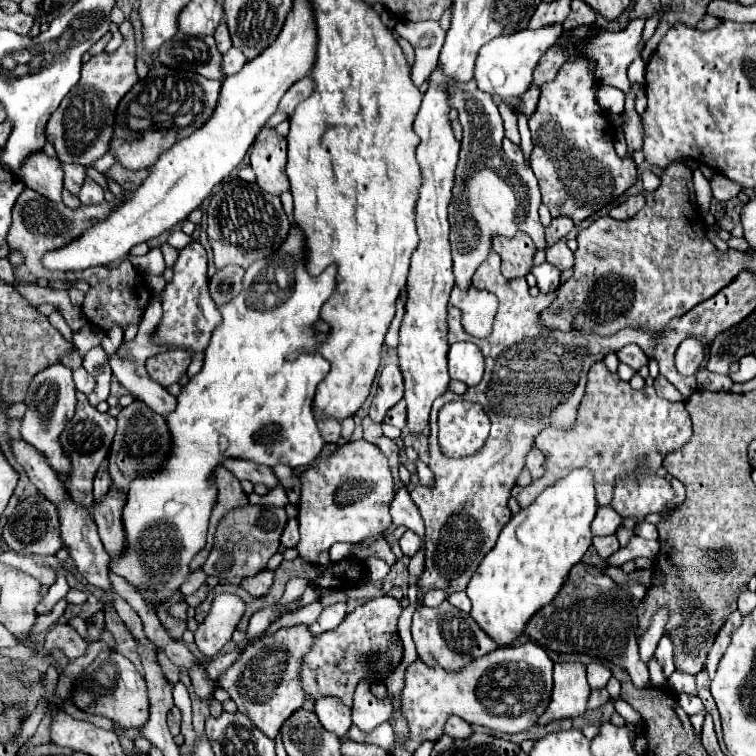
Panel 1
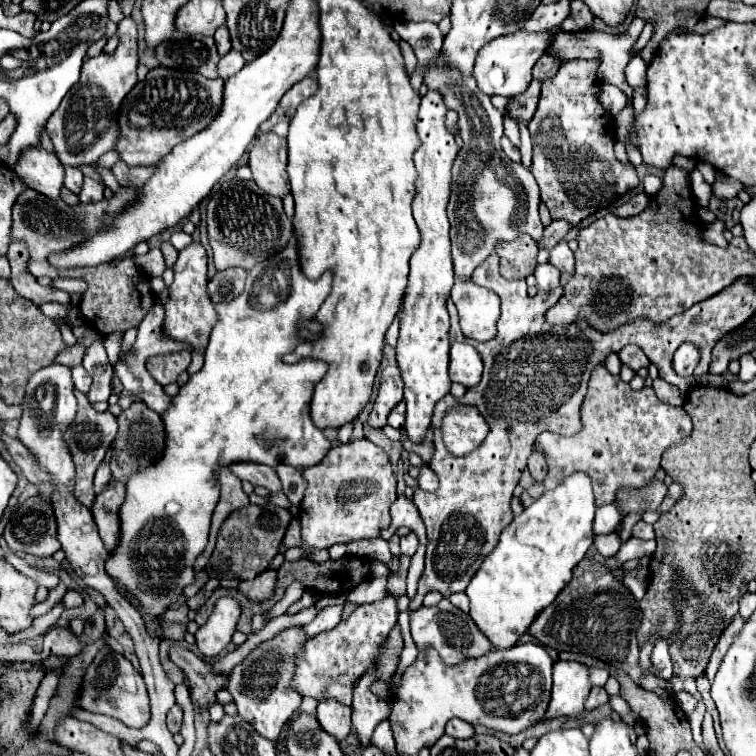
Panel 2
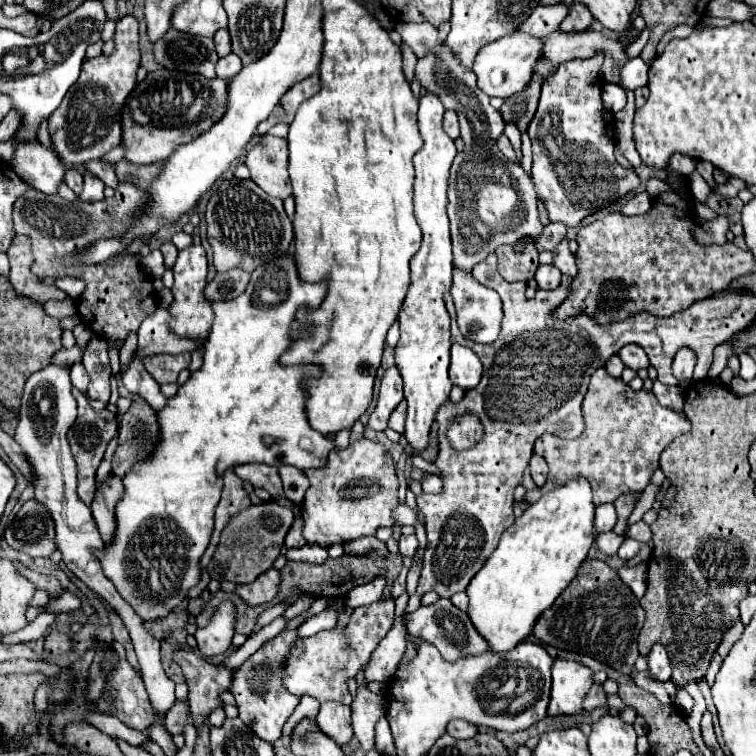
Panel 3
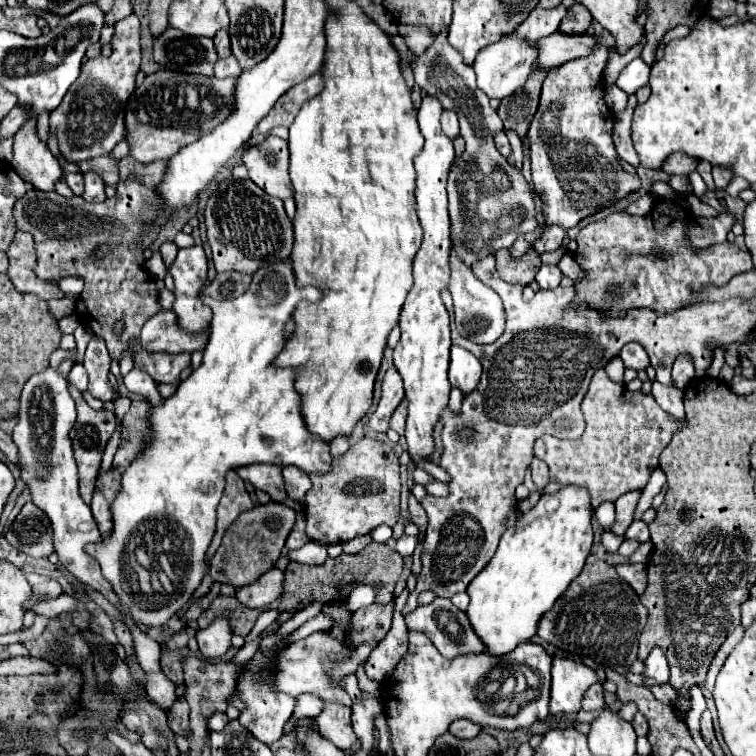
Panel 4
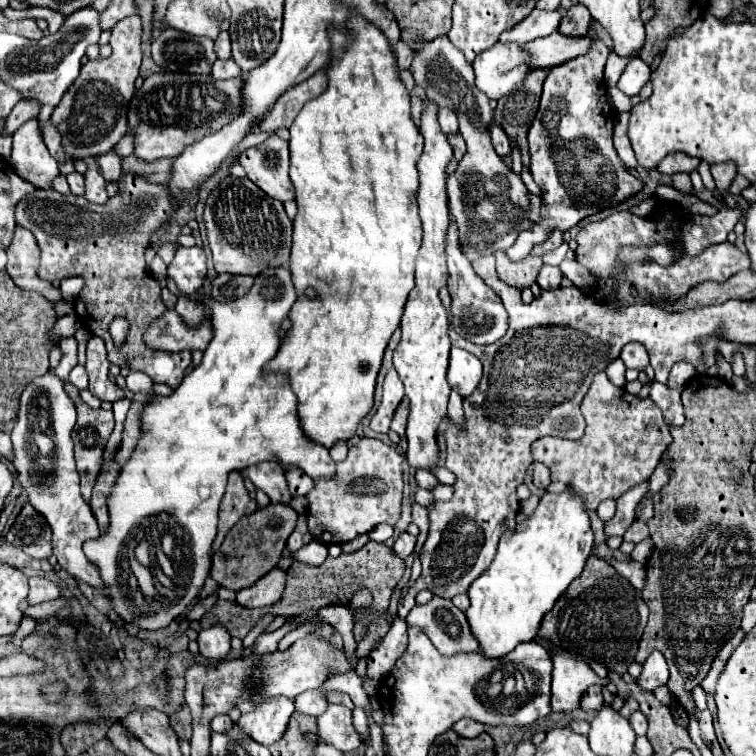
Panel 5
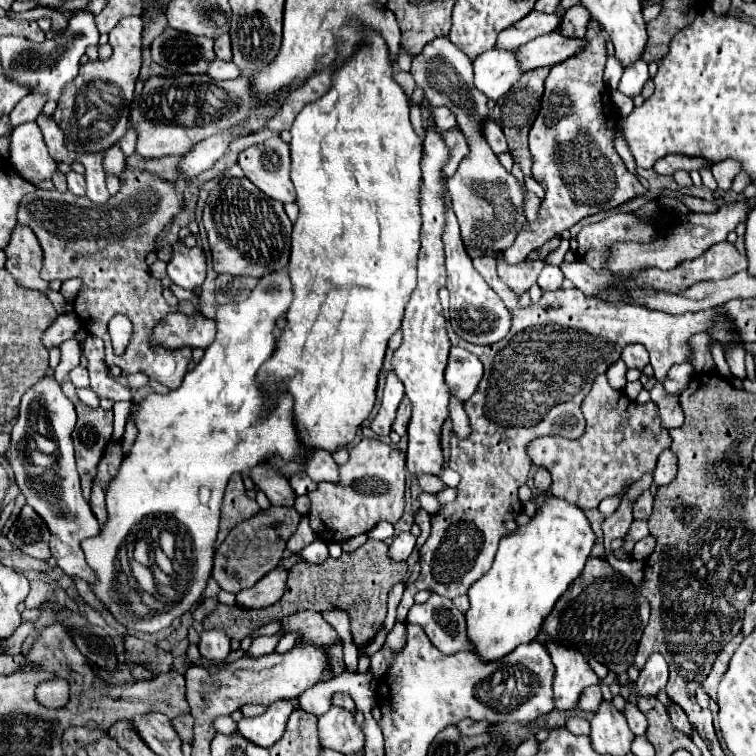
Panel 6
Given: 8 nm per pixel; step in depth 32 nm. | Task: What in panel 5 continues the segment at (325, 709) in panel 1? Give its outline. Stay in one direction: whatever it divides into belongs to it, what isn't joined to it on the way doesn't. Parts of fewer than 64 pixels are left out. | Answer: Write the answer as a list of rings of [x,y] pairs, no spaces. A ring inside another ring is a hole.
[[[330,704],[328,710],[318,716],[318,736],[324,744],[330,744],[344,754],[356,752],[364,744],[352,724],[352,710],[336,704]]]

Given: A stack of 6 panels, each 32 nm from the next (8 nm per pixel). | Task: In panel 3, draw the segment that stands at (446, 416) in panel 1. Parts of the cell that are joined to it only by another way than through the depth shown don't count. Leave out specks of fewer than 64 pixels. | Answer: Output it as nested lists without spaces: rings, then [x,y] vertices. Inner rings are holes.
[[[464,416],[452,422],[448,430],[448,438],[456,450],[470,448],[472,444],[476,444],[476,440],[480,440],[480,436],[482,436],[482,424],[476,422],[476,416]]]

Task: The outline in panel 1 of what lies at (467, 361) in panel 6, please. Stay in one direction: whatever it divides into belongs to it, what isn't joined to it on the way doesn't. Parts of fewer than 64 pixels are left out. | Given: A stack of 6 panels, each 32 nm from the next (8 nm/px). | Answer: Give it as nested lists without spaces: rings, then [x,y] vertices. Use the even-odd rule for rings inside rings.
[[[456,342],[448,352],[450,378],[460,380],[466,386],[476,386],[482,380],[484,356],[472,342]]]

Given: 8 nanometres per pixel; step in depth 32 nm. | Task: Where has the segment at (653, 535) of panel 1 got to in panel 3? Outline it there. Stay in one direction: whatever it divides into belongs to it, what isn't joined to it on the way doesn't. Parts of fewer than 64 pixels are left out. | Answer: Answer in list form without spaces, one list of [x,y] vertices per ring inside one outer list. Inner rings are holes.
[[[643,520],[636,522],[627,531],[630,538],[636,539],[641,542],[649,542],[652,539],[652,531],[650,526]]]

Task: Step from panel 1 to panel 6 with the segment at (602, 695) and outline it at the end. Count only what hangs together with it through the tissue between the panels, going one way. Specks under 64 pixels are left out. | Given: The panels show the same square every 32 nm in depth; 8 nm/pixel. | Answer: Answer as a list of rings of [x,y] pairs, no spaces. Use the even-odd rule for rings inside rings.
[[[594,684],[594,686],[588,686],[584,688],[580,700],[578,700],[578,708],[584,710],[584,712],[594,712],[598,706],[600,706],[600,700],[602,700],[602,692],[600,692],[600,686]]]

